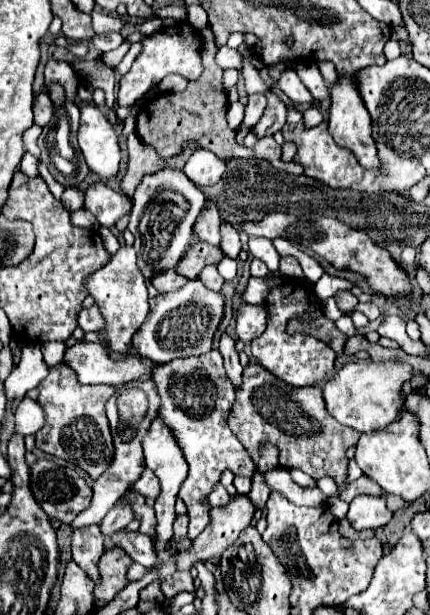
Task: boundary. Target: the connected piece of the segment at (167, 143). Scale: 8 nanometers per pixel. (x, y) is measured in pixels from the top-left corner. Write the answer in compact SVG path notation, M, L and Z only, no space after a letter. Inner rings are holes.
M205 43L205 51L201 53L205 71L197 81L191 81L187 89L181 93L157 93L151 101L141 105L137 115L137 135L141 137L141 141L153 145L163 159L179 155L189 143L197 143L201 148L215 153L220 159L259 157L271 161L273 167L281 171L303 173L303 167L299 163L295 161L285 163L281 159L281 145L277 145L273 137L263 137L251 148L239 146L235 139L235 131L229 129L225 119L229 99L221 87L223 69L217 67L215 53L217 53L215 43Z

